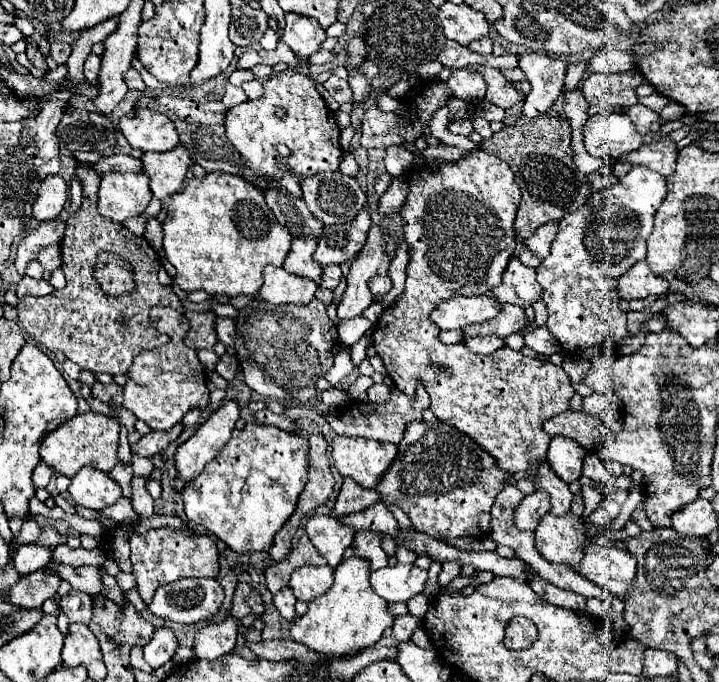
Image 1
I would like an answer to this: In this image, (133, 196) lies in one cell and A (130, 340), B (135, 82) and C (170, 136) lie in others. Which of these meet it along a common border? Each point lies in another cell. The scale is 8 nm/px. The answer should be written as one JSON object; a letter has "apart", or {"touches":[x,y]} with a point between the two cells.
{"A":{"touches":[97,205]},"B":"apart","C":"apart"}

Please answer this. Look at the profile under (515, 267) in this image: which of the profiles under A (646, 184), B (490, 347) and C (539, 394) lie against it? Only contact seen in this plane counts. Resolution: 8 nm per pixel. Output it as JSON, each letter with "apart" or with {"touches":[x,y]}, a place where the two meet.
{"A":{"touches":[539,283]},"B":"apart","C":{"touches":[501,276]}}

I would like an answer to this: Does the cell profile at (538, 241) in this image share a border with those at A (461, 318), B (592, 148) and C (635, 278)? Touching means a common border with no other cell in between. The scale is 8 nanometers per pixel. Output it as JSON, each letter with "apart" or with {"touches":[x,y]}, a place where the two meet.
{"A":"apart","B":"apart","C":"apart"}

